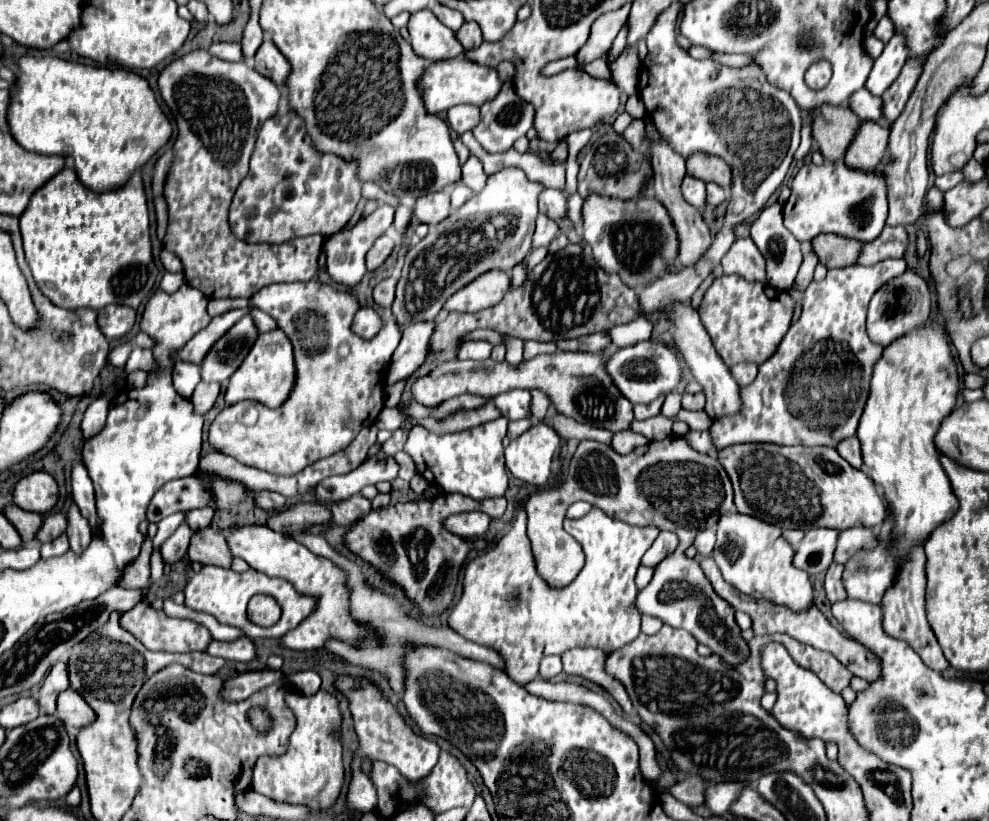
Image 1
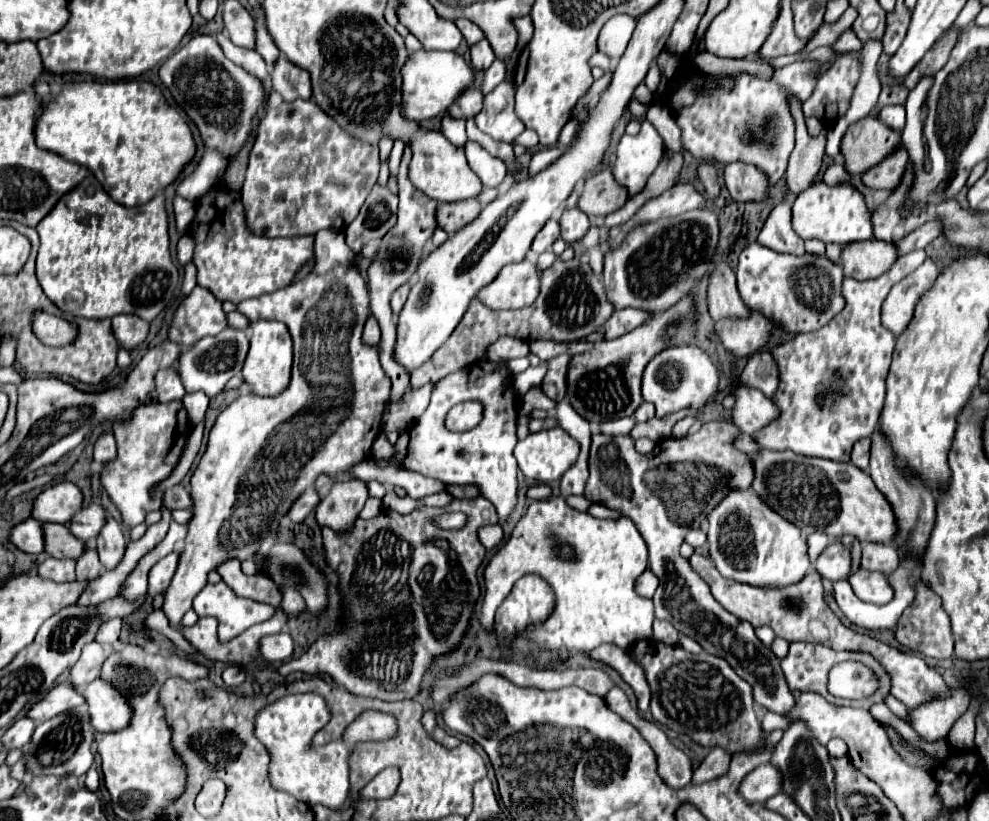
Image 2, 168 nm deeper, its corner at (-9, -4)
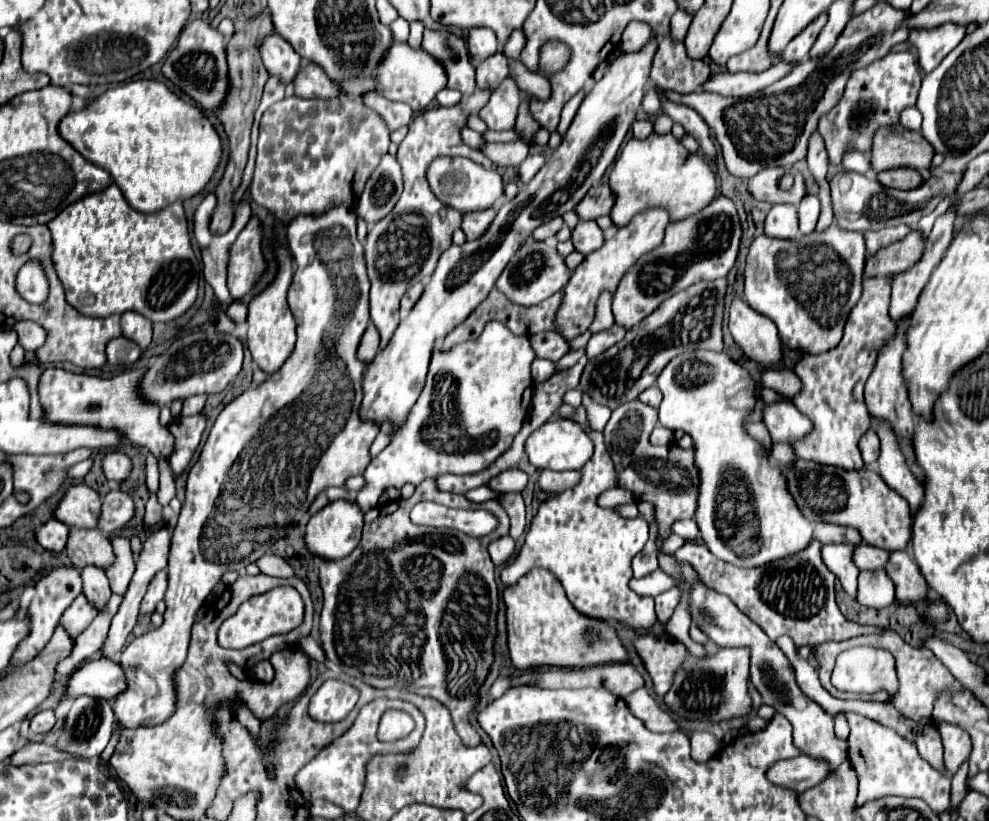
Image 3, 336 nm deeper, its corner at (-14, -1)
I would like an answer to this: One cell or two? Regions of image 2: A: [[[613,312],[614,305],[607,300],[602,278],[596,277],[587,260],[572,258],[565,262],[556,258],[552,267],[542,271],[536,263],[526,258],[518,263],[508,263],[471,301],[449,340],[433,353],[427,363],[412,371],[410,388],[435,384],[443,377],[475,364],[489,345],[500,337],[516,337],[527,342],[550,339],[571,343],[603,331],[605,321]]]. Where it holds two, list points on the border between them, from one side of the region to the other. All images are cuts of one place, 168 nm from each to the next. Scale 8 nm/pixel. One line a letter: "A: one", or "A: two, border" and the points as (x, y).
A: two, border (541, 271), (539, 274), (539, 294), (530, 305), (518, 309), (493, 309), (475, 299)

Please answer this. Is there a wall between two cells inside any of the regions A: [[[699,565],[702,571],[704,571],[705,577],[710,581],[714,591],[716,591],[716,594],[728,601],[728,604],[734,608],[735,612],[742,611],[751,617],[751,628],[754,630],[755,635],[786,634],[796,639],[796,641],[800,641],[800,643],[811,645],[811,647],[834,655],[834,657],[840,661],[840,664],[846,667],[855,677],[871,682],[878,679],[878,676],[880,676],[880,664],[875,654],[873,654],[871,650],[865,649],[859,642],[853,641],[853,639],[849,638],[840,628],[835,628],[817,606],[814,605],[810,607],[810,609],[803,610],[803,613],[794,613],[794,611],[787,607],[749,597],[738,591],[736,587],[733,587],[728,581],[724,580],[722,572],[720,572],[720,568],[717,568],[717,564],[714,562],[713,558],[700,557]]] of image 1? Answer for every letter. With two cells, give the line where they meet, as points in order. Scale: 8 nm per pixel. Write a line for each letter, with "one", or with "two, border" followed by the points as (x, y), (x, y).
A: one

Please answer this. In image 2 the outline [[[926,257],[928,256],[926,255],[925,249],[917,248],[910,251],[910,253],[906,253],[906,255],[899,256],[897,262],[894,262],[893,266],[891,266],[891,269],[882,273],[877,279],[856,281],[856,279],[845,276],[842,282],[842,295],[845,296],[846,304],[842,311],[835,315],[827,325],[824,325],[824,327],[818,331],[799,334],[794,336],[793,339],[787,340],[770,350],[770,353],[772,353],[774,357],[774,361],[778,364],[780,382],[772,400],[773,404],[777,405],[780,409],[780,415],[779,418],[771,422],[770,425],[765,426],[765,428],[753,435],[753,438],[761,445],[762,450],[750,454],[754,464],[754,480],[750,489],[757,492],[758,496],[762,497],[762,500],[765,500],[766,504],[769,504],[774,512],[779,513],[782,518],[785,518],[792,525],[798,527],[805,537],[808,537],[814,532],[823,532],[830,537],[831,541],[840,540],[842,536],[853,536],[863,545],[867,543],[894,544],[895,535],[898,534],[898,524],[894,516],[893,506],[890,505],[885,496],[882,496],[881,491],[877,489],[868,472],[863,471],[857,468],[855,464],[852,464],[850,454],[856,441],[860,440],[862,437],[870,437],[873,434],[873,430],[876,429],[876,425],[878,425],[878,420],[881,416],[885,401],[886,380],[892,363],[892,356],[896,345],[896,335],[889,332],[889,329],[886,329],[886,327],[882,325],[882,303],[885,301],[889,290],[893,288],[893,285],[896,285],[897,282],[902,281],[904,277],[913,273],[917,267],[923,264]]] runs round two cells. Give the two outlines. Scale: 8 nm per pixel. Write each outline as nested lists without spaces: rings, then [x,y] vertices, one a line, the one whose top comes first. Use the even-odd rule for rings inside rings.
[[[917,248],[910,251],[910,253],[906,253],[906,255],[899,256],[897,258],[897,262],[894,262],[893,266],[891,266],[891,269],[888,269],[887,272],[882,273],[880,277],[877,277],[877,279],[856,281],[856,279],[845,276],[842,282],[842,295],[845,296],[846,304],[842,311],[835,315],[835,317],[833,317],[831,321],[827,323],[827,325],[824,325],[824,327],[818,331],[799,334],[794,336],[793,339],[789,341],[787,340],[786,342],[783,342],[770,350],[770,353],[772,353],[774,357],[774,361],[776,361],[778,364],[778,375],[780,382],[776,393],[774,393],[774,397],[772,397],[772,400],[773,404],[777,405],[777,407],[780,409],[780,415],[779,418],[771,422],[770,425],[765,426],[765,428],[753,435],[753,438],[758,441],[758,444],[761,445],[762,449],[773,451],[793,451],[793,453],[798,455],[827,459],[829,461],[836,461],[839,463],[851,462],[850,454],[854,444],[856,444],[856,441],[860,440],[862,437],[870,437],[873,434],[873,430],[876,429],[876,425],[878,425],[878,420],[881,416],[881,411],[883,410],[885,401],[886,380],[889,374],[892,356],[896,345],[896,335],[889,332],[889,329],[886,329],[886,327],[882,325],[882,303],[885,301],[889,290],[893,288],[893,285],[896,285],[897,282],[902,281],[904,277],[907,277],[907,275],[913,273],[917,267],[923,264],[926,257],[928,256],[926,255],[925,249]]]
[[[758,450],[750,454],[754,464],[754,480],[751,490],[757,492],[766,504],[773,508],[792,525],[802,531],[805,537],[814,532],[826,533],[830,540],[840,540],[842,536],[853,536],[861,544],[881,543],[894,544],[898,534],[898,524],[893,512],[893,506],[882,496],[868,472],[850,463],[839,463],[827,459],[806,457],[793,451]]]

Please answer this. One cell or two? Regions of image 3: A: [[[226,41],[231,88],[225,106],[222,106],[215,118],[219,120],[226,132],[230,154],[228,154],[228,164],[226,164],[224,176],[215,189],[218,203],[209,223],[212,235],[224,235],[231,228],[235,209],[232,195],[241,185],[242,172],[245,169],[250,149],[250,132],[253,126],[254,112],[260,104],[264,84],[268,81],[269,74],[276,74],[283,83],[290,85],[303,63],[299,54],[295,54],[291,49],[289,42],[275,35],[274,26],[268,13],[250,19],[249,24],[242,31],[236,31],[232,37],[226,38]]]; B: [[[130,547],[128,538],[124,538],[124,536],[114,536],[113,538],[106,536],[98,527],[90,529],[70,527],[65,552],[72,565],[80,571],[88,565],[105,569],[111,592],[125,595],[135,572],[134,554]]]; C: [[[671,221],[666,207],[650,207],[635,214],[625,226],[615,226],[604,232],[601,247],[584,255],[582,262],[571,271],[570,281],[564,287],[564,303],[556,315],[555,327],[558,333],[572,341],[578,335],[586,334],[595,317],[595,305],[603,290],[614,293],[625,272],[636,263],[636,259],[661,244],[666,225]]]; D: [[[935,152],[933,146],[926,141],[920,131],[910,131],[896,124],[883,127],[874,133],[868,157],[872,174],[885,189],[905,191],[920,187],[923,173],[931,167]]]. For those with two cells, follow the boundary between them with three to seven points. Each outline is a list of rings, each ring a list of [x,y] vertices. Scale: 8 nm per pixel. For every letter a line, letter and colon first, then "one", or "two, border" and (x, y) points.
A: two, border (274, 35), (262, 35), (259, 38), (257, 47), (258, 56), (269, 73)
B: two, border (109, 537), (113, 560), (104, 568)
C: one
D: two, border (923, 172), (914, 167), (901, 166), (873, 174)

